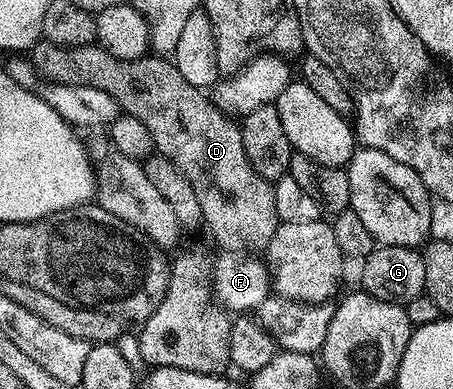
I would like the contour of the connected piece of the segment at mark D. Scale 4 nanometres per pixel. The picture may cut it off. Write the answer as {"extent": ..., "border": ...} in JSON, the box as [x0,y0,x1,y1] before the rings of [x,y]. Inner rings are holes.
{"extent":[30,42,277,254],"border":[[[38,42],[30,49],[32,67],[42,80],[49,84],[84,86],[103,90],[114,98],[117,109],[123,115],[138,118],[150,132],[152,147],[161,156],[171,160],[175,168],[190,182],[194,198],[198,198],[199,219],[204,220],[214,243],[221,253],[260,254],[267,249],[270,238],[274,238],[277,226],[276,207],[272,194],[273,185],[262,179],[250,166],[246,150],[242,146],[239,127],[219,108],[206,99],[201,89],[184,83],[171,59],[160,54],[141,56],[138,60],[119,60],[99,46],[87,44],[81,48],[58,48],[47,42]]]}

